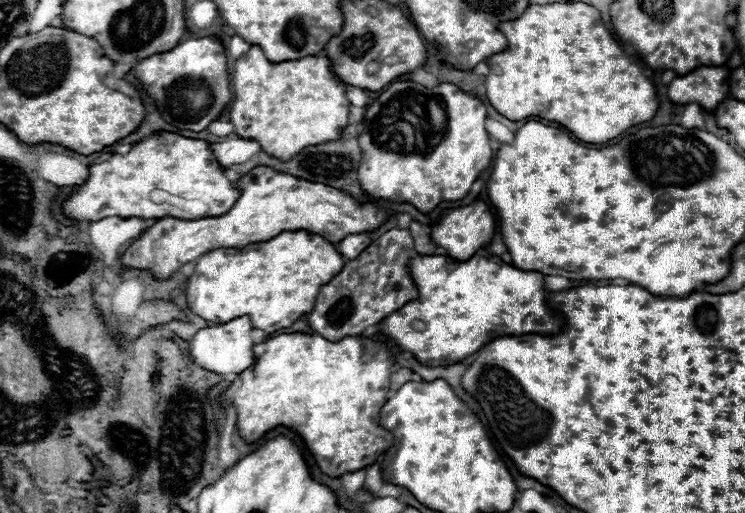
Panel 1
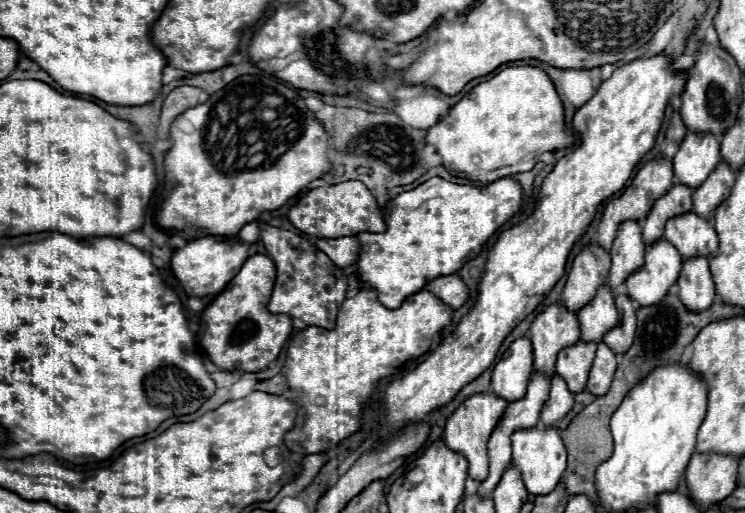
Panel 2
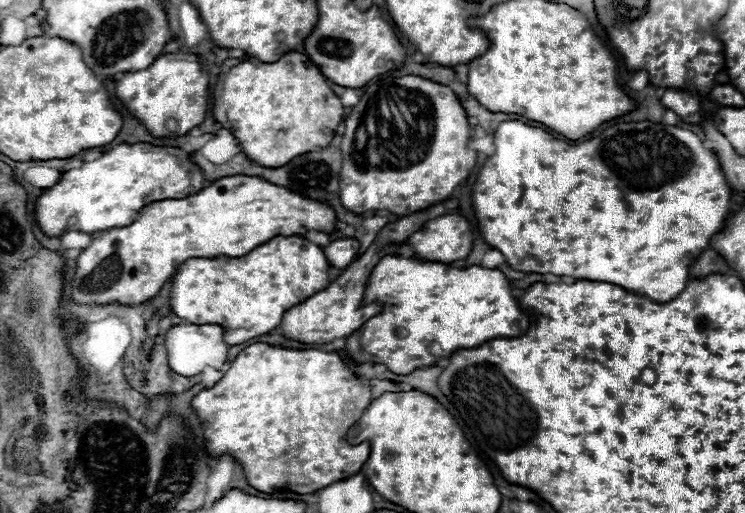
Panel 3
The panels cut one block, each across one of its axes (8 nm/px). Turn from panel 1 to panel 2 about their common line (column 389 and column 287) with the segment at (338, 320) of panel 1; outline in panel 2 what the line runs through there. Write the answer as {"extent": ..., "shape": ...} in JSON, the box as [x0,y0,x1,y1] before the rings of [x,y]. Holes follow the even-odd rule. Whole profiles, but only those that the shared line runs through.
{"extent":[260,226,348,330],"shape":[[[262,226],[260,240],[264,242],[266,252],[270,254],[268,258],[272,258],[276,264],[276,282],[272,298],[268,302],[268,310],[272,314],[288,314],[290,318],[300,318],[308,326],[320,326],[332,330],[340,304],[346,298],[346,286],[348,286],[342,268],[336,266],[314,244],[310,244],[308,240],[300,238],[294,232]]]}

